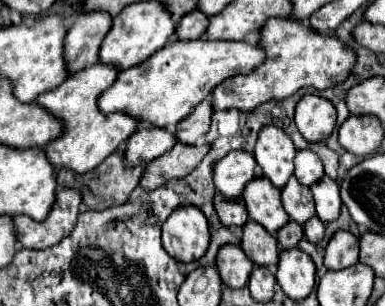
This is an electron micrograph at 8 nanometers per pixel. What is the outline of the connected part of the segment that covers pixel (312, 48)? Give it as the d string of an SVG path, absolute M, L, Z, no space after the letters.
M271 17L261 29L261 47L267 53L267 59L249 75L237 75L225 79L217 89L213 89L213 109L239 109L251 111L265 101L279 101L291 97L301 87L327 89L349 77L357 63L357 53L337 39L335 35L317 33L305 21L291 17Z

